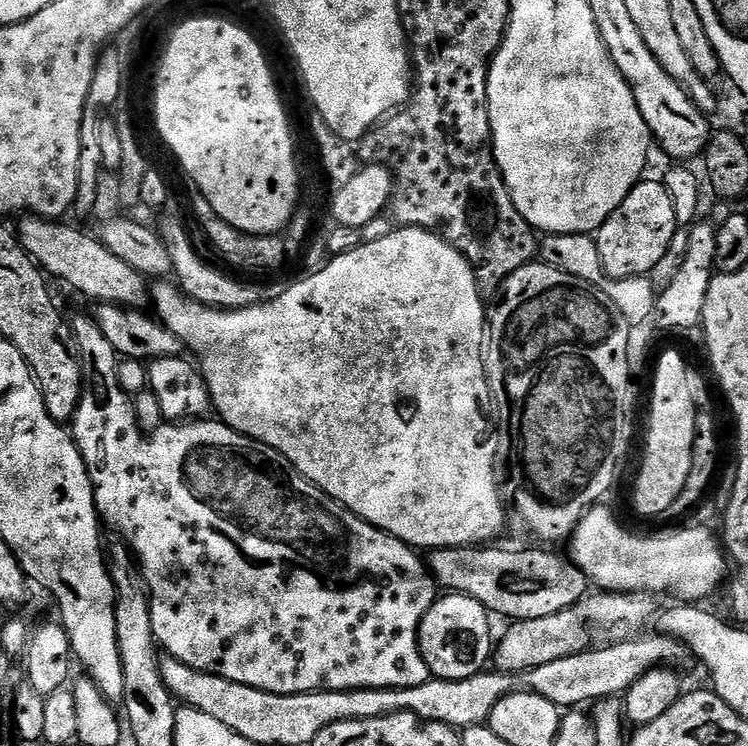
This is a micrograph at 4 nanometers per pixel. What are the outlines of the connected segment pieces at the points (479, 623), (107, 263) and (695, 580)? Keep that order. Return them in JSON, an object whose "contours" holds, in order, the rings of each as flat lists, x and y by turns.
{"contours":[[[463,594,441,595,420,623,420,653,438,680,465,680,489,667,494,656,494,635,488,609]],[[28,214,21,220,24,221,18,227,18,239,28,255,49,277,57,276,58,279,65,280,74,291,101,304,123,304,139,309,143,305,140,303,149,299,149,289,144,289,145,277,126,266,126,262,122,262,118,254,110,254,110,250,106,250,106,246,95,235,87,236,86,233,64,224,68,222,57,222,52,218]],[[593,506,570,534,570,559,579,565,589,585,606,592,657,594,669,589,680,602,712,596,725,583,726,552,721,541,704,528,676,528,661,536,631,536,605,506]]]}

